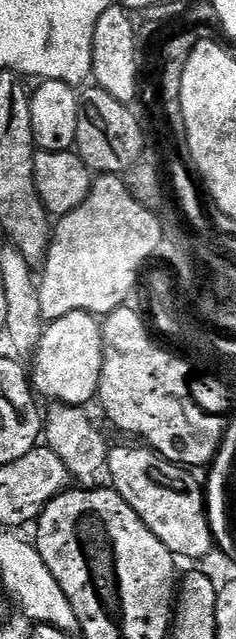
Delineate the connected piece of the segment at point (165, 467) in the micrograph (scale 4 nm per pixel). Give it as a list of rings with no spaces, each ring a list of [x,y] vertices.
[[[113,445],[107,456],[111,487],[140,516],[150,532],[176,558],[200,560],[214,548],[203,487],[185,467],[177,466],[146,446]]]

